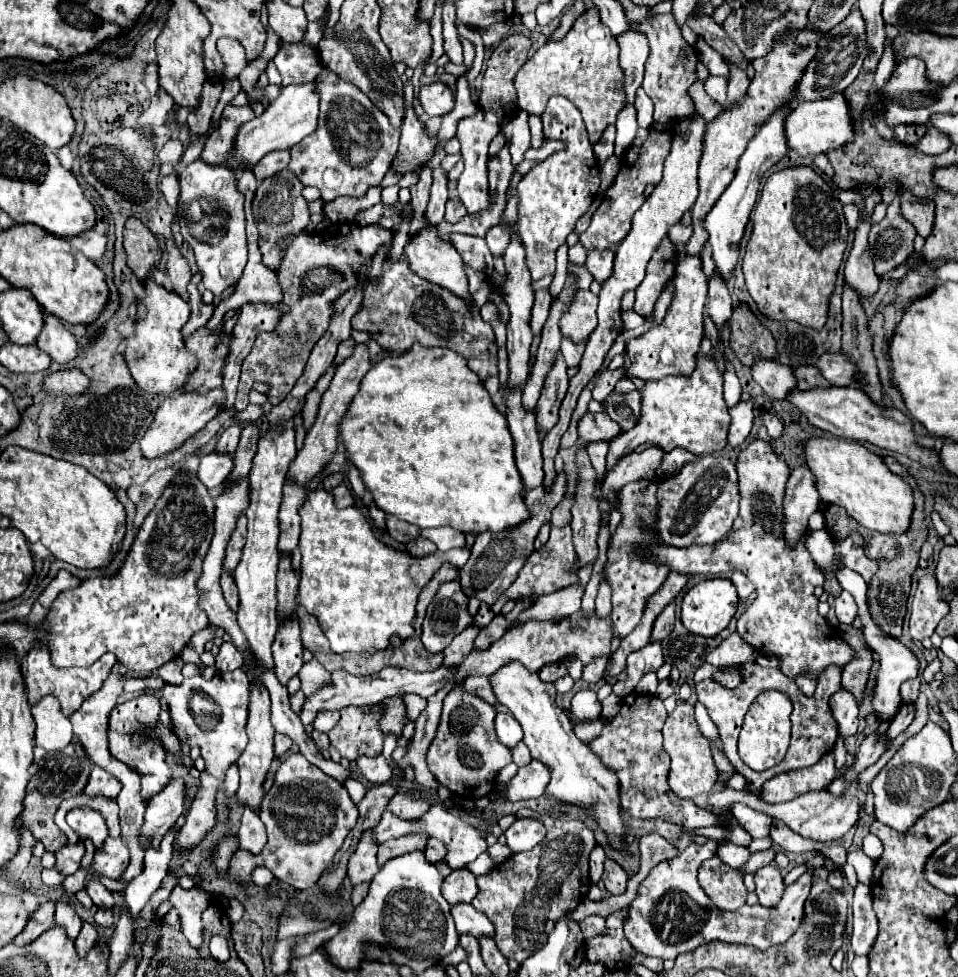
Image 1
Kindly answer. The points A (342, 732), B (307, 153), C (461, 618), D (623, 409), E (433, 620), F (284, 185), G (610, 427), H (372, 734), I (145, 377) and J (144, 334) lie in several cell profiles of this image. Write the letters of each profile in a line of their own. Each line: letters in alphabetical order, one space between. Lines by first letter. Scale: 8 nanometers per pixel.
A H
B
C E
D
F
G
I J

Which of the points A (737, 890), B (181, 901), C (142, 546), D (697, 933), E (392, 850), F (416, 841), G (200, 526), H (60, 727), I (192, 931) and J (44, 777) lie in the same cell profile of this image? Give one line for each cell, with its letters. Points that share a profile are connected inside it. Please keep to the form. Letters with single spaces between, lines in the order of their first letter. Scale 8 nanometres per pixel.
A
B I
C G
D
E F
H
J

